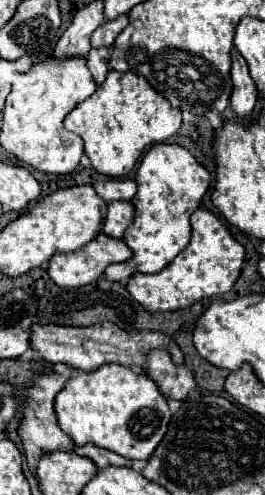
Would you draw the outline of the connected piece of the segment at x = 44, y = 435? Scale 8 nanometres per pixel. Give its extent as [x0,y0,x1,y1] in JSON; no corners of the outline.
[19,374,75,474]

